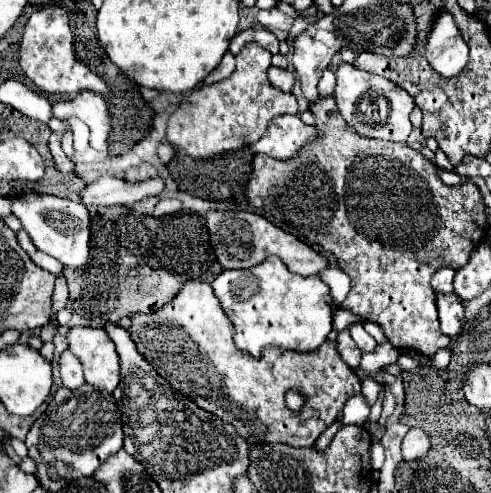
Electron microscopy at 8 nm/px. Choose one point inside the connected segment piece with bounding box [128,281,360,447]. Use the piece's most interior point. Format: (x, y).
(189, 342)

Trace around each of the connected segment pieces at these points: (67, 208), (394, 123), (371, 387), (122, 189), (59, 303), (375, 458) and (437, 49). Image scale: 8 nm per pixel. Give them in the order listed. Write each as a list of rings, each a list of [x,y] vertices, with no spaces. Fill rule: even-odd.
[[[26,193],[12,199],[12,215],[16,215],[22,223],[22,229],[30,235],[32,243],[56,257],[66,267],[82,267],[88,261],[88,241],[90,241],[90,215],[84,205],[78,205],[76,201],[58,199],[54,195],[38,195],[38,193]]]
[[[340,63],[336,69],[336,105],[346,121],[346,125],[364,137],[382,139],[382,141],[394,141],[394,143],[406,143],[412,125],[410,125],[410,111],[414,109],[412,97],[386,79],[360,71],[350,63]]]
[[[364,379],[362,381],[362,391],[364,391],[364,397],[368,399],[368,403],[372,405],[376,401],[378,393],[380,393],[380,385],[376,381],[372,381],[372,379]]]
[[[102,175],[82,191],[82,203],[86,207],[118,205],[118,203],[132,205],[132,203],[142,201],[144,197],[150,197],[150,195],[160,197],[162,191],[164,191],[162,177],[130,183],[130,181],[124,181],[122,177],[116,177],[116,175]]]
[[[58,277],[56,279],[56,289],[54,289],[54,305],[52,305],[52,311],[58,313],[60,309],[64,309],[68,305],[68,287],[66,287],[66,279],[64,277]]]
[[[372,442],[370,455],[372,455],[372,469],[380,471],[380,467],[384,465],[384,447],[380,445],[380,442]]]
[[[442,11],[434,21],[428,35],[426,57],[432,69],[444,77],[454,77],[468,65],[468,45],[448,11]]]

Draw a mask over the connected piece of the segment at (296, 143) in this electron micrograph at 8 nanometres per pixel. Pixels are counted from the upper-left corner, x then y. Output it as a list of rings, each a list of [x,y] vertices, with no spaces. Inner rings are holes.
[[[280,115],[268,123],[264,137],[258,141],[258,153],[286,161],[312,141],[316,141],[316,129],[312,125],[304,125],[296,115]]]

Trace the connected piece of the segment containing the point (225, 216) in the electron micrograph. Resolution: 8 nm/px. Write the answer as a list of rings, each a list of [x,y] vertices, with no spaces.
[[[208,211],[206,227],[210,235],[210,245],[216,253],[218,263],[224,269],[250,269],[264,261],[268,255],[278,255],[284,265],[298,275],[318,275],[324,267],[328,267],[326,259],[316,253],[306,243],[298,241],[294,235],[278,229],[264,217],[248,211]]]

